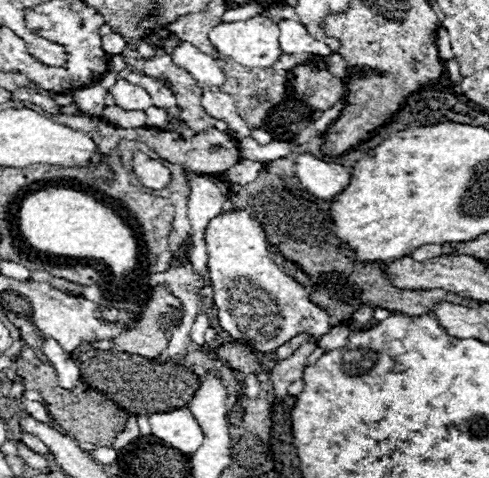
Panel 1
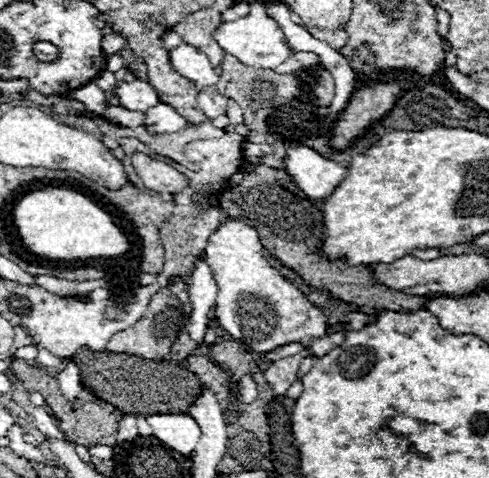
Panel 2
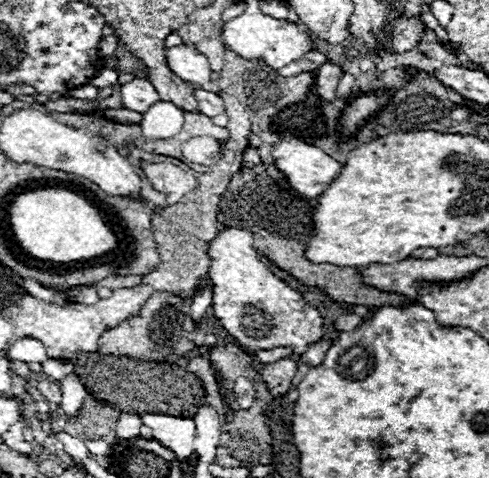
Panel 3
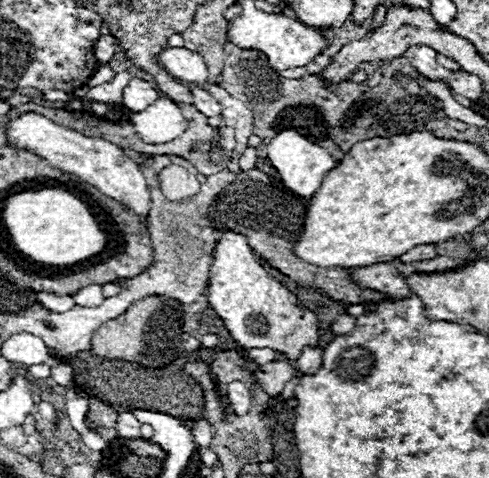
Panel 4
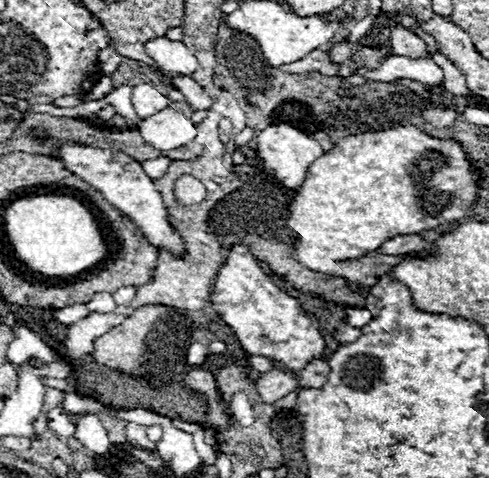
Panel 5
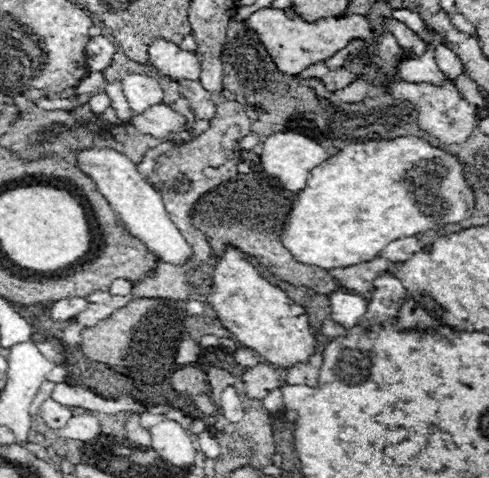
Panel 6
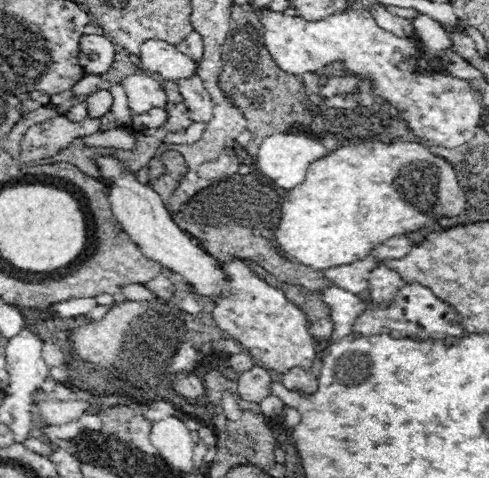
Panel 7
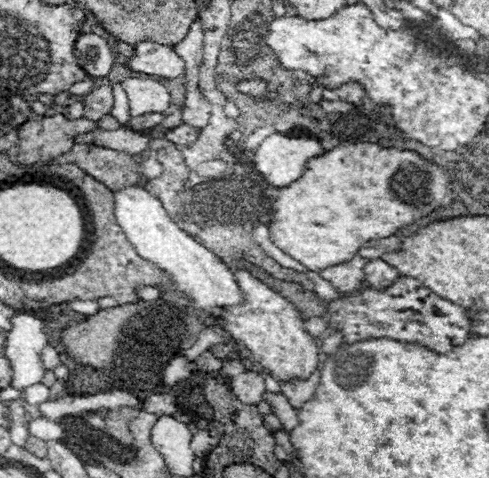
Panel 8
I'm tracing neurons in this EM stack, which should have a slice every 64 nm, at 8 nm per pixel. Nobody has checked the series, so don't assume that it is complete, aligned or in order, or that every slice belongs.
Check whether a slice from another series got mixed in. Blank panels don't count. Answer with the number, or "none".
none

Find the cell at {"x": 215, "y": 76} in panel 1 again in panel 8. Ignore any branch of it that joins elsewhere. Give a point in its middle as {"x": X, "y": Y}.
{"x": 150, "y": 58}

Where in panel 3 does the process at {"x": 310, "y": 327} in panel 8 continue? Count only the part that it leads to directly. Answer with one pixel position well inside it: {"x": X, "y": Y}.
{"x": 348, "y": 322}

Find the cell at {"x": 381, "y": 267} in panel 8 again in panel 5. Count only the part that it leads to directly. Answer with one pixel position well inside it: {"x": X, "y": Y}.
{"x": 417, "y": 428}

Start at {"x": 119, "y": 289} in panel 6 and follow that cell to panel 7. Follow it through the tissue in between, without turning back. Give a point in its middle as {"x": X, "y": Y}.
{"x": 136, "y": 293}

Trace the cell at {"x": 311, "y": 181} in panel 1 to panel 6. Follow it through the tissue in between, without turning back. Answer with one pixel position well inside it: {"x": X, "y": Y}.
{"x": 287, "y": 157}

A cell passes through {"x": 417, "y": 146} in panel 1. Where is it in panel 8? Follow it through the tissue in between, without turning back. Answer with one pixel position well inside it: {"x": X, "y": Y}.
{"x": 357, "y": 192}

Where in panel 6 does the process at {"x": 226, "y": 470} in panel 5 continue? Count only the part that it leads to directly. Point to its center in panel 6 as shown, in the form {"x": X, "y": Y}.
{"x": 209, "y": 445}

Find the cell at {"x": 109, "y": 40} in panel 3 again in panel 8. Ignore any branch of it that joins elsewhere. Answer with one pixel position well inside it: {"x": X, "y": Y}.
{"x": 94, "y": 55}

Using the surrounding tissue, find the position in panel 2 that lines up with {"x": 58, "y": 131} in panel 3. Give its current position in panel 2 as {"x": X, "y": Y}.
{"x": 58, "y": 131}

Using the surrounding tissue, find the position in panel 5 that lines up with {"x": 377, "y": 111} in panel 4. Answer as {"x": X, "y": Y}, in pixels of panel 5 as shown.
{"x": 369, "y": 104}

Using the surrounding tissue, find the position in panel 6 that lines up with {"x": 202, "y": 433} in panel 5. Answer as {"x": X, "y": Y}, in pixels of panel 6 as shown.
{"x": 194, "y": 426}

